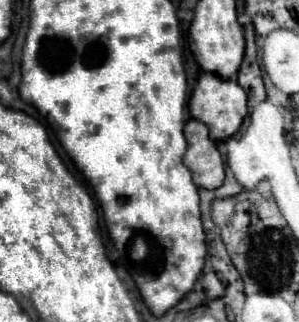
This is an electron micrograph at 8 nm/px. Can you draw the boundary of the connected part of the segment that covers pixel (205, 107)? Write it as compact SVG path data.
M203 73L197 87L191 93L189 111L195 119L203 121L209 127L213 141L223 141L223 139L229 139L241 127L243 119L247 117L247 113L249 113L247 95L245 95L245 91L241 91L237 81L223 81L217 75Z

